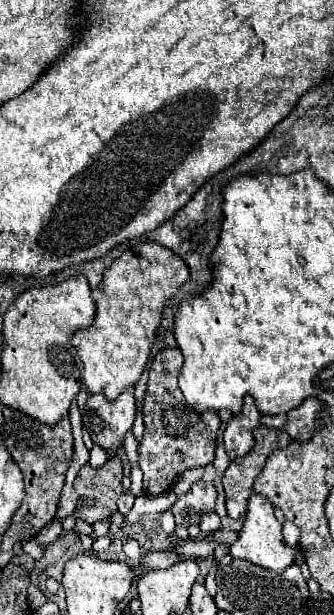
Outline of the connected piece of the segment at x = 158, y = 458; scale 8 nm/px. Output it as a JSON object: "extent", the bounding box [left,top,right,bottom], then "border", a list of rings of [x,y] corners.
{"extent":[138,348,220,494],"border":[[[164,348],[152,362],[150,368],[150,388],[142,402],[144,414],[144,438],[138,446],[140,452],[140,468],[144,472],[144,492],[146,494],[162,494],[166,492],[174,478],[184,470],[204,468],[214,462],[214,438],[210,432],[218,432],[220,418],[216,412],[194,412],[190,404],[186,404],[180,388],[178,374],[182,370],[184,358],[178,348]]]}

